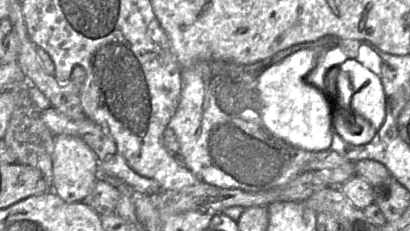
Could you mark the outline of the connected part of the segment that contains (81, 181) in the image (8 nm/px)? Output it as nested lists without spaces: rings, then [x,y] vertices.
[[[57,136],[52,163],[52,191],[69,203],[84,201],[100,174],[100,162],[90,147],[78,137]]]

